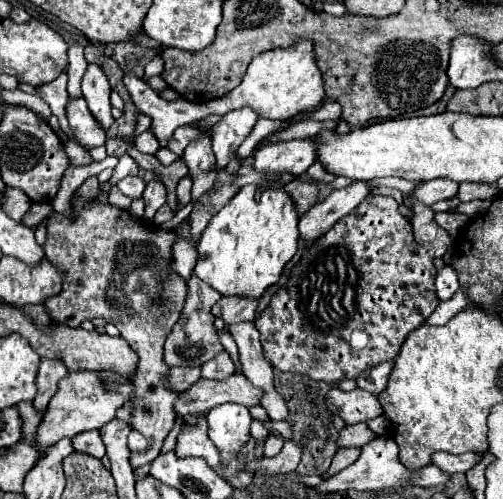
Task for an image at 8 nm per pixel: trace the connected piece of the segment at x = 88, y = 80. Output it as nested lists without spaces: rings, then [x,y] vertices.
[[[88,65],[84,77],[82,77],[82,95],[88,103],[90,113],[94,119],[98,119],[98,125],[102,129],[108,129],[114,123],[114,117],[110,113],[110,83],[104,75],[104,71],[98,65]]]

